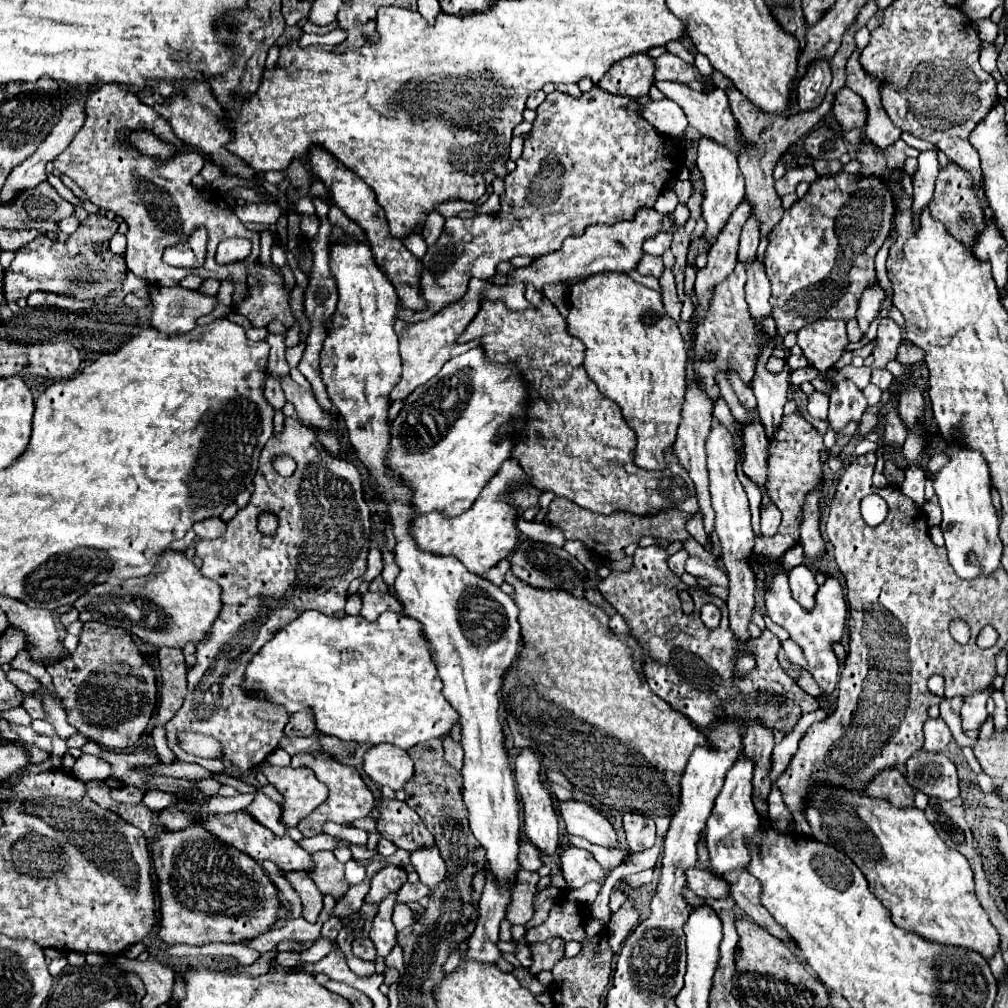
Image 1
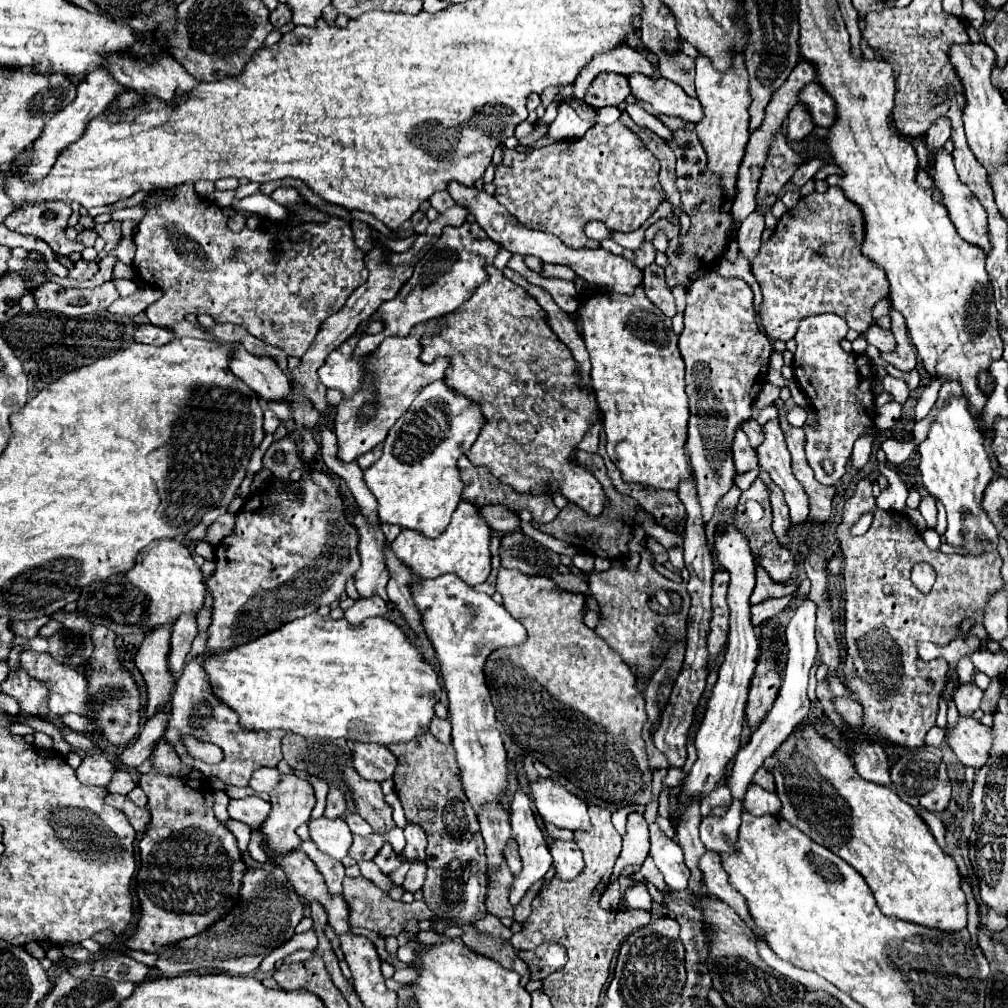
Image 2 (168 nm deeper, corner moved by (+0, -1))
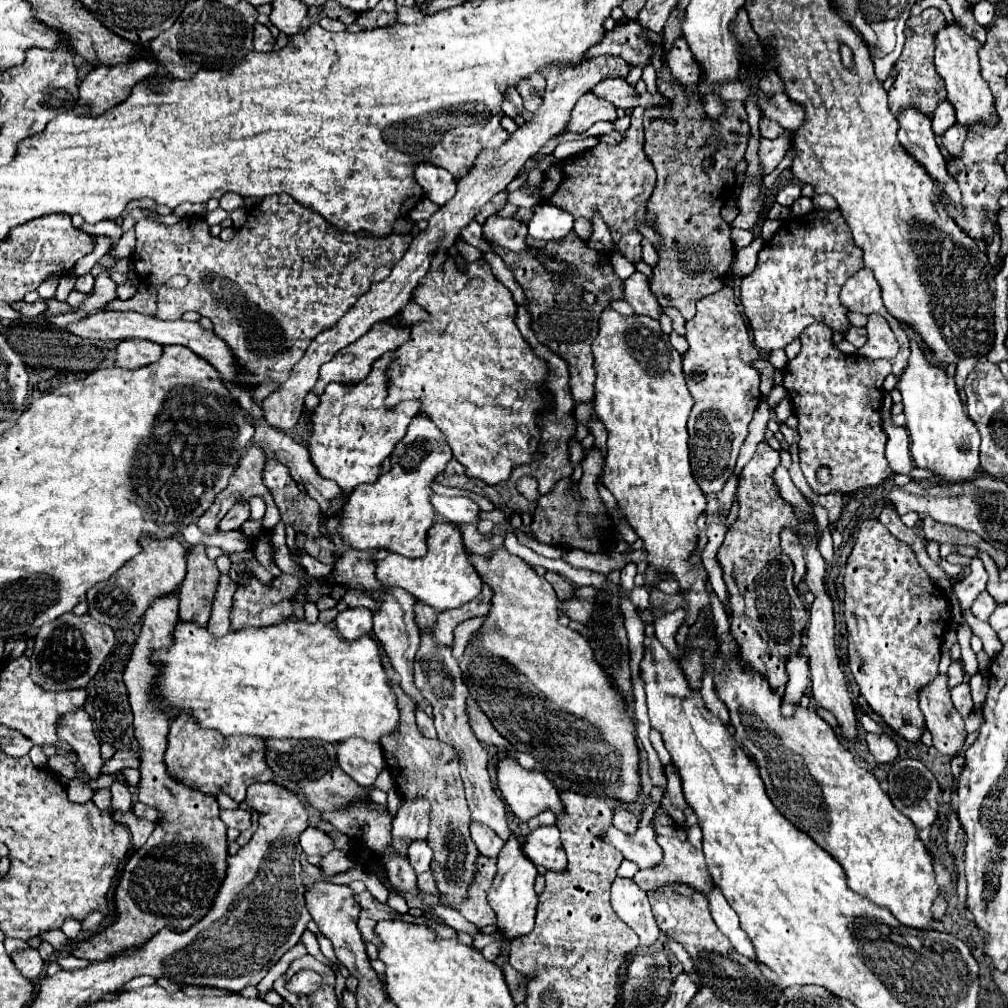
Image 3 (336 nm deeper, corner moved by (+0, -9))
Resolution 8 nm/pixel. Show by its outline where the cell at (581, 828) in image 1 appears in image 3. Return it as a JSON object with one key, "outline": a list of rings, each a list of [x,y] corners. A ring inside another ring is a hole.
{"outline":[[[498,754],[498,790],[502,792],[506,804],[512,808],[512,812],[524,822],[536,818],[540,812],[546,812],[546,810],[554,812],[556,816],[566,814],[564,802],[562,802],[558,790],[548,782],[548,778],[544,774],[540,774],[536,770],[524,770],[516,760],[502,756],[502,754]]]}

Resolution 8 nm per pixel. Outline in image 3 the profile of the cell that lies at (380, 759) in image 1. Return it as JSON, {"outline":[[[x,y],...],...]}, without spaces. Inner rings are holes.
{"outline":[[[350,738],[344,744],[338,744],[338,764],[360,786],[368,788],[386,768],[382,746],[376,742],[364,742],[360,738]]]}

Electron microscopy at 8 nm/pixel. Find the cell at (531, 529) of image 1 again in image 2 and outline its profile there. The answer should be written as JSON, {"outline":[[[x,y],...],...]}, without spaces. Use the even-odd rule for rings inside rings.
{"outline":[[[486,504],[486,506],[478,506],[480,516],[488,522],[488,526],[492,530],[496,530],[498,534],[510,534],[512,530],[518,528],[520,518],[516,512],[508,510],[502,504]]]}

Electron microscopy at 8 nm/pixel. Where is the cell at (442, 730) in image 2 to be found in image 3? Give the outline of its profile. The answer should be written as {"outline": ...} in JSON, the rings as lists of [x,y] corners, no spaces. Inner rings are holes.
{"outline":[[[422,710],[416,712],[416,724],[420,726],[420,732],[422,732],[424,736],[428,736],[428,738],[438,738],[436,728],[434,728],[434,720],[432,720],[426,712],[422,712]]]}

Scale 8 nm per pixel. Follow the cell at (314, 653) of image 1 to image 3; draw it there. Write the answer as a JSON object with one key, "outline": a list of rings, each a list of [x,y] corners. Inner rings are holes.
{"outline":[[[290,618],[280,626],[244,628],[228,632],[222,638],[214,638],[208,634],[206,626],[178,622],[174,630],[174,644],[168,650],[156,652],[152,660],[162,662],[158,692],[168,706],[178,708],[180,712],[192,712],[200,726],[218,728],[224,736],[318,738],[334,744],[348,738],[378,742],[382,736],[394,734],[400,726],[396,692],[392,690],[382,666],[378,640],[370,634],[364,634],[358,640],[346,640],[330,624],[308,624],[306,620]]]}

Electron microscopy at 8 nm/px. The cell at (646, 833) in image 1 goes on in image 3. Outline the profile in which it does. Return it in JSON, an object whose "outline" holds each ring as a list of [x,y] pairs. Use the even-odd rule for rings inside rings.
{"outline":[[[616,806],[614,808],[614,826],[626,834],[634,834],[636,826],[638,826],[638,818],[632,812],[628,812],[626,808]]]}

